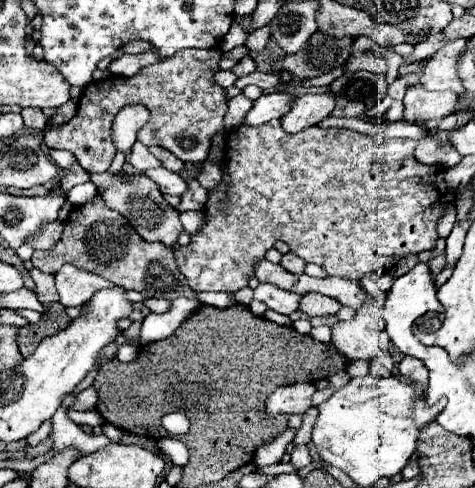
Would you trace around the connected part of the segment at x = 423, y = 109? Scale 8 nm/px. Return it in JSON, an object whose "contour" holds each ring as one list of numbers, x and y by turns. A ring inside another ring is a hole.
{"contour":[[421,84,409,86,407,94,403,98,405,110,403,120,413,124,425,124,427,120,439,120,443,116,449,116,457,102,455,92,429,92]]}

